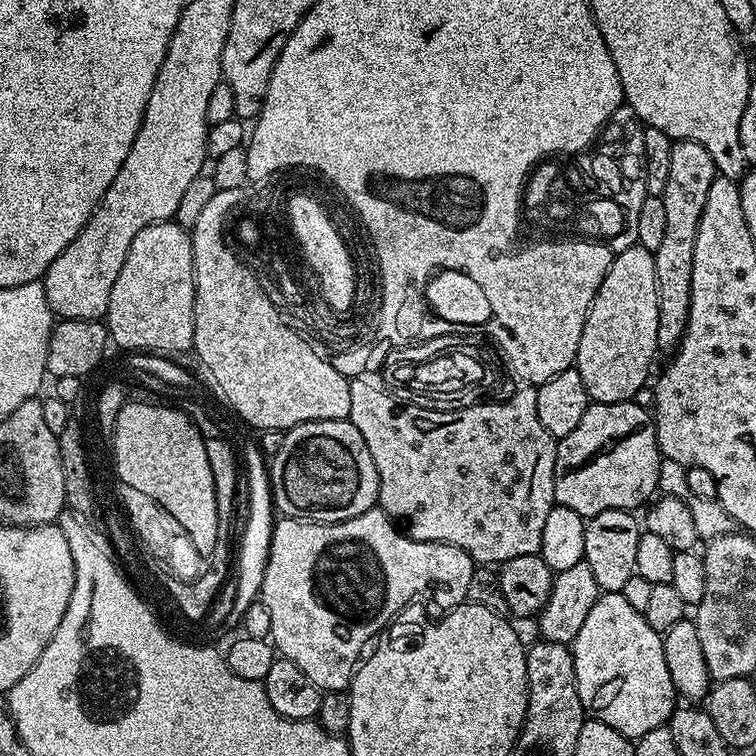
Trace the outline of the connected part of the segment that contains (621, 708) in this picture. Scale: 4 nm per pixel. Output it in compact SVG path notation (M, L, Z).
M605 592L597 598L570 647L578 698L591 719L606 722L606 726L618 730L618 734L633 742L649 730L667 725L678 707L678 693L670 678L670 669L666 667L664 637L646 622L643 612L634 610L634 606L626 602L623 592Z

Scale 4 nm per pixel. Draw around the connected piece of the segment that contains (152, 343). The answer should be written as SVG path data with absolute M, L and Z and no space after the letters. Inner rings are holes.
M160 220L156 224L146 226L138 230L134 237L134 242L130 242L130 250L126 254L126 262L122 262L122 270L118 274L118 279L114 281L114 290L110 290L110 306L106 317L106 327L113 345L127 350L143 350L145 353L176 354L174 352L184 352L193 347L194 338L194 305L196 305L196 279L194 278L194 250L192 249L192 238L189 229L172 220Z

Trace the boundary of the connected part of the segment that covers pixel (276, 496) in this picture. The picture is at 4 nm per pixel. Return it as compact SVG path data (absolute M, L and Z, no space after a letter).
M311 420L305 424L295 424L284 432L282 450L271 457L270 475L272 502L281 517L294 520L313 520L319 524L342 522L354 518L366 510L377 507L380 494L380 479L370 458L370 450L352 425L351 420Z

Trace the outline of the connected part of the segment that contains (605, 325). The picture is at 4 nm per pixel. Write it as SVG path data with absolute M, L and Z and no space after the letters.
M637 244L615 253L612 265L594 294L594 302L582 326L574 367L586 386L589 401L613 404L632 400L648 380L652 359L658 356L658 286L654 253Z

